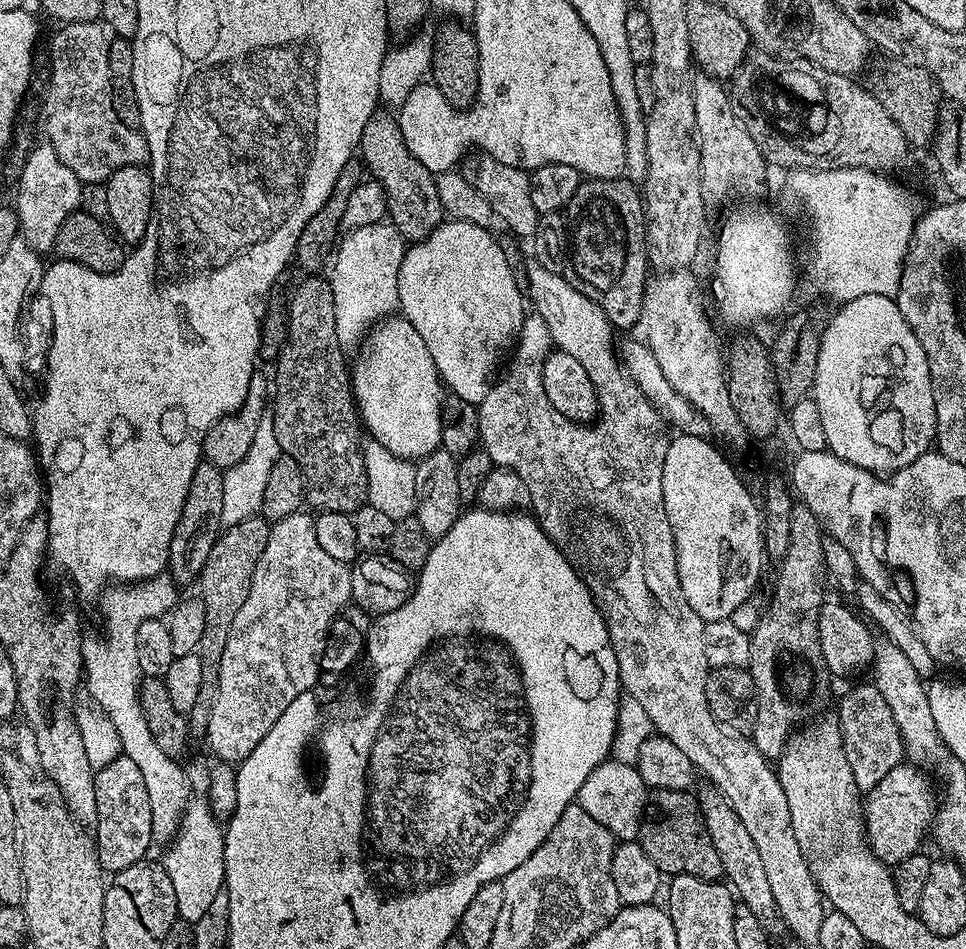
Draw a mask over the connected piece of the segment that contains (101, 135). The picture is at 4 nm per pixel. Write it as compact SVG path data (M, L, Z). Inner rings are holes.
M95 20L90 21L74 21L65 23L58 27L56 33L52 36L52 69L48 72L48 89L44 92L44 101L40 104L40 126L39 131L44 131L43 139L54 150L54 154L58 154L58 158L62 158L62 162L66 162L66 166L70 166L70 170L74 170L74 174L80 180L81 185L86 184L104 184L114 174L114 170L122 170L122 166L144 166L148 164L148 143L144 137L144 133L139 128L127 128L120 121L118 114L114 110L114 102L112 101L112 79L110 78L110 66L108 65L108 46L110 43L109 33L106 31L103 23Z

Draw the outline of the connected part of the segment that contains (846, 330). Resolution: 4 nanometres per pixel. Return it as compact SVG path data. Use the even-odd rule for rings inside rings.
M862 294L862 298L847 300L835 309L833 316L827 317L824 331L820 333L820 349L818 350L818 366L814 374L810 396L818 404L819 417L822 418L822 427L826 432L827 451L833 452L838 458L850 462L867 472L877 474L891 474L899 468L905 468L914 458L933 447L936 439L936 407L934 406L934 390L930 382L930 366L926 358L926 350L922 350L922 342L914 338L914 330L902 318L902 310L898 310L895 299L882 294Z

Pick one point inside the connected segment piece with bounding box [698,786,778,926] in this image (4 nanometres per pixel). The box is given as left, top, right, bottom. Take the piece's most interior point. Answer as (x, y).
(742, 866)

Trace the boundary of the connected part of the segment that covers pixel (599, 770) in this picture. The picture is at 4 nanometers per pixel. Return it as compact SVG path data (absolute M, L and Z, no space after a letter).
M606 759L588 775L582 784L578 803L594 822L602 822L617 841L635 841L640 835L640 822L650 799L650 789L642 782L642 774L635 766L621 760Z

